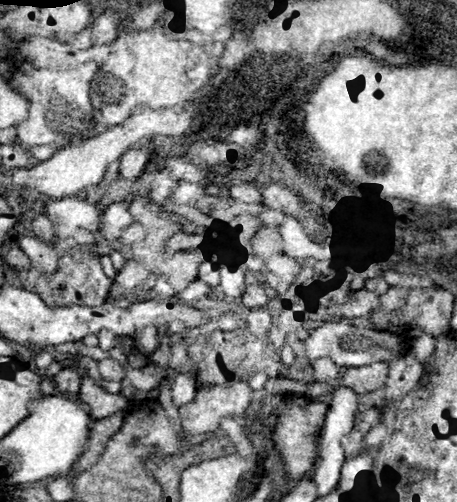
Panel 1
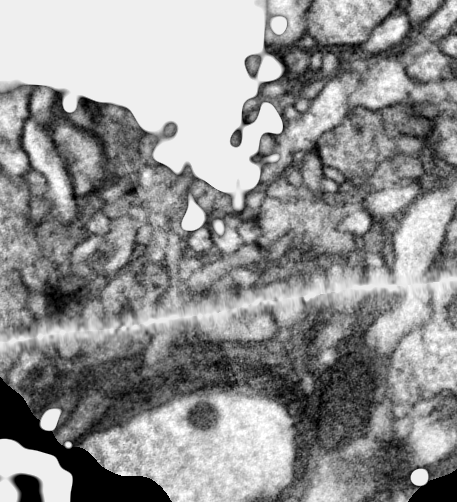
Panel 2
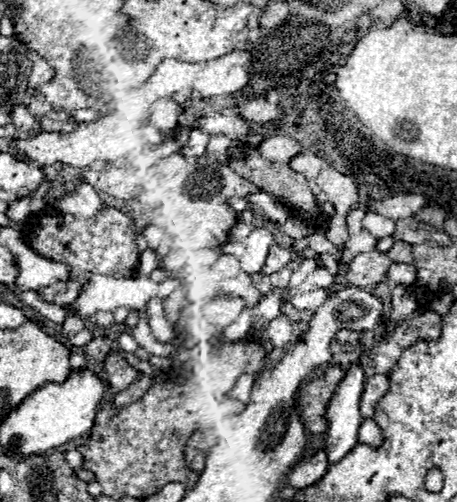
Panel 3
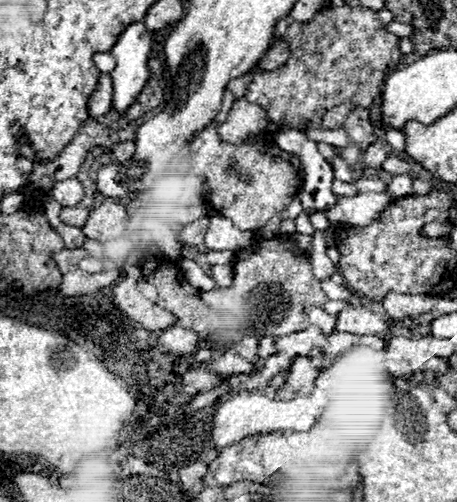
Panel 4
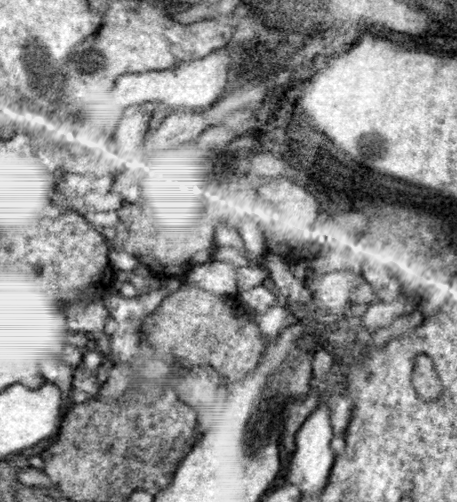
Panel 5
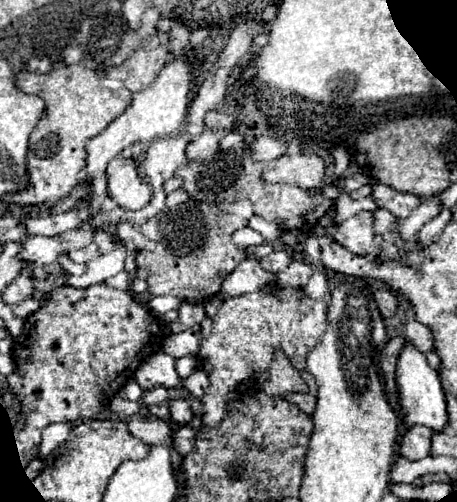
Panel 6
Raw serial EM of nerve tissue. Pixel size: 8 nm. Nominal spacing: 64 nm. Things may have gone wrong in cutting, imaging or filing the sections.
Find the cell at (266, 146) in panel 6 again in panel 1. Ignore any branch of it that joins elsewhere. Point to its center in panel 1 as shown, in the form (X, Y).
(245, 193)

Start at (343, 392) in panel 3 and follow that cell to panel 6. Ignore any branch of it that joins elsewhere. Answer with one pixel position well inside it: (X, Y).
(422, 399)

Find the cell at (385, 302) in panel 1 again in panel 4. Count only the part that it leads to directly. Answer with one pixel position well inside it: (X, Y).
(73, 215)

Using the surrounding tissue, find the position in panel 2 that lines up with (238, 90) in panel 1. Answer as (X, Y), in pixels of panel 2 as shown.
(357, 391)

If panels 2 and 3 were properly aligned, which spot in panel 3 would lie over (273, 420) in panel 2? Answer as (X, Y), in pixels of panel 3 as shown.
(352, 82)

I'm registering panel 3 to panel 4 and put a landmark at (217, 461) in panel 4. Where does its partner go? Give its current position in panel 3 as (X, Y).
(253, 28)

